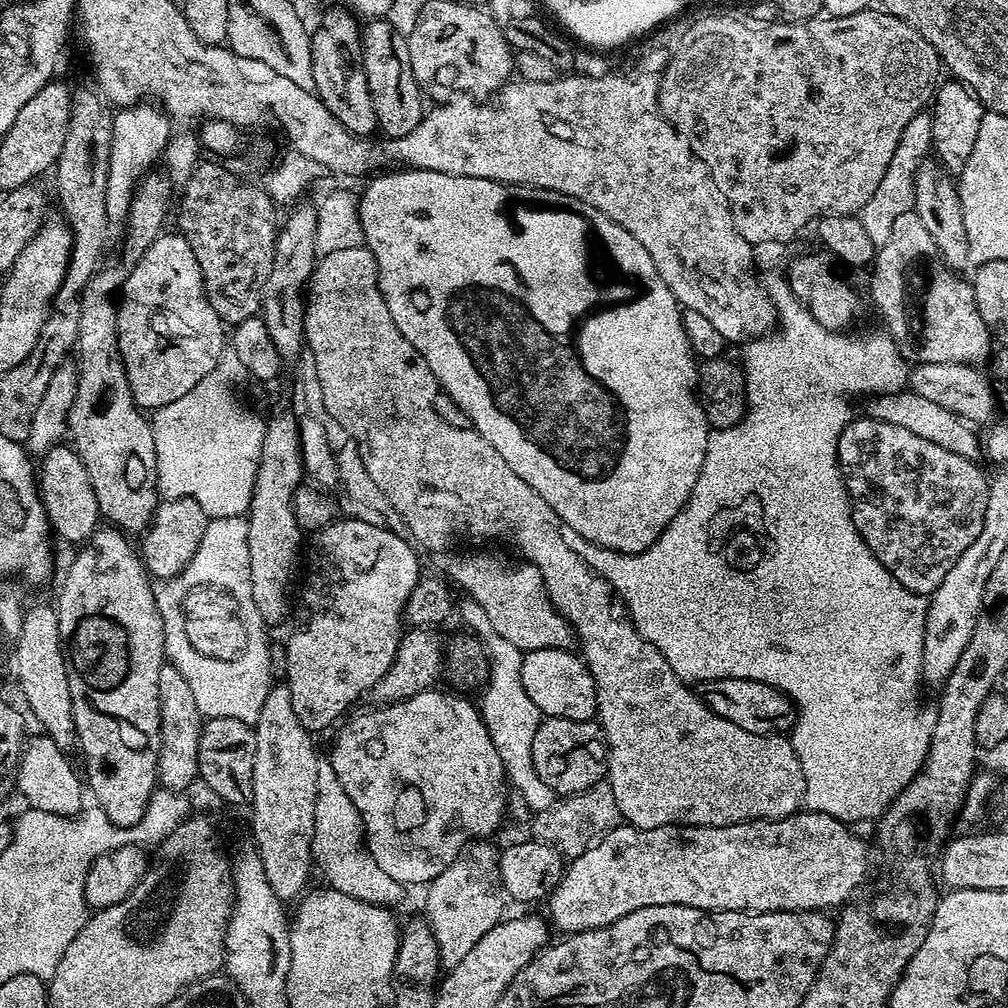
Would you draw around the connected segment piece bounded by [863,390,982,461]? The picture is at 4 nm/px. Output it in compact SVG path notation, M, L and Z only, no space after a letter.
M911 390L903 392L887 392L881 396L871 397L867 401L863 415L869 420L890 422L894 426L903 426L910 434L918 434L918 438L926 438L926 442L934 442L934 446L942 446L942 450L950 450L950 454L958 454L967 460L979 461L982 456L982 436L975 432L974 424L964 420L945 407L922 398L922 395Z

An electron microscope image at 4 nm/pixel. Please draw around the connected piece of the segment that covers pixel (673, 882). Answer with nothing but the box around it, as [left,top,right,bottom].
[547,810,868,934]

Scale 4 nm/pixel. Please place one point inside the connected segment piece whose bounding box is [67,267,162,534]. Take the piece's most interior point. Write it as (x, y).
(113, 436)

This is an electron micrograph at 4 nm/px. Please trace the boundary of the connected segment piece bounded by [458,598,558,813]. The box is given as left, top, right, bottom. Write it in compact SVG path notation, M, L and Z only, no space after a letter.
M465 599L465 604L458 608L458 616L464 619L464 624L482 641L486 660L492 663L488 672L488 685L484 688L484 697L478 700L480 717L484 720L486 730L490 734L490 742L494 742L494 750L498 750L498 758L502 758L504 772L508 783L518 795L524 799L524 804L532 808L533 813L541 812L551 806L558 794L538 778L538 770L534 770L534 734L538 730L542 713L534 702L530 702L530 694L526 694L526 686L522 686L522 662L524 653L513 643L495 634L489 616L478 606L478 602Z

